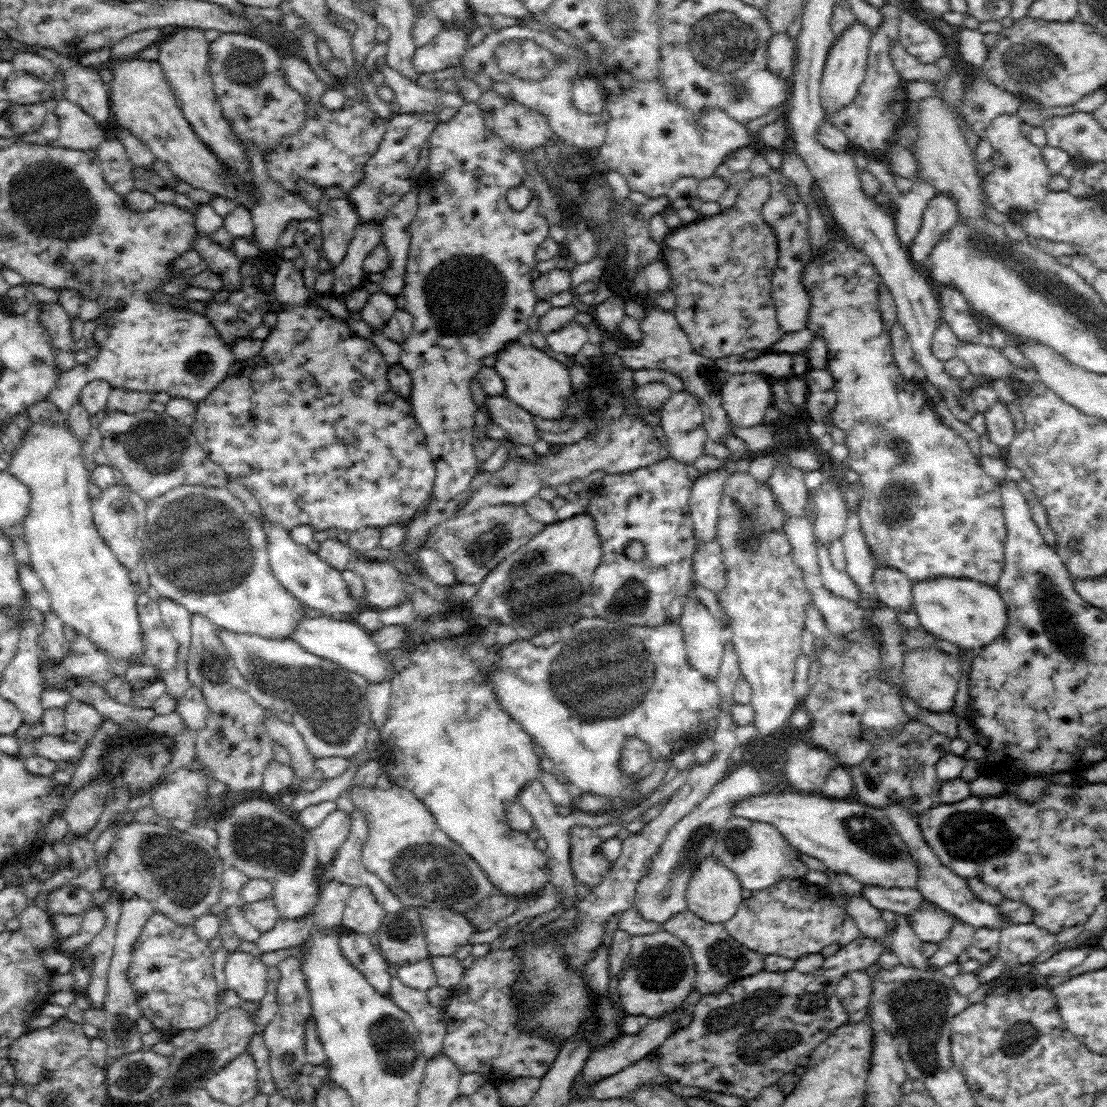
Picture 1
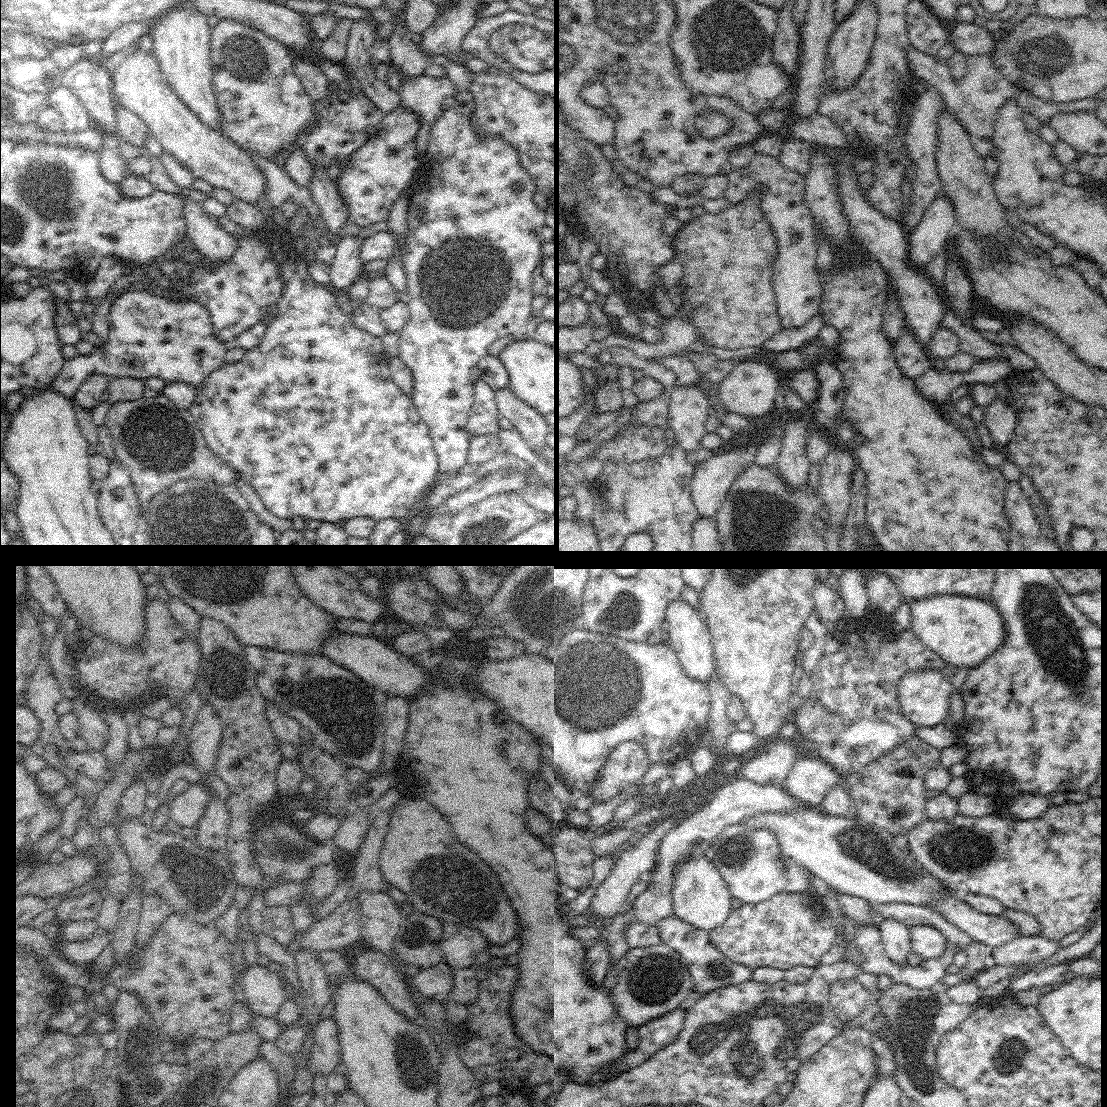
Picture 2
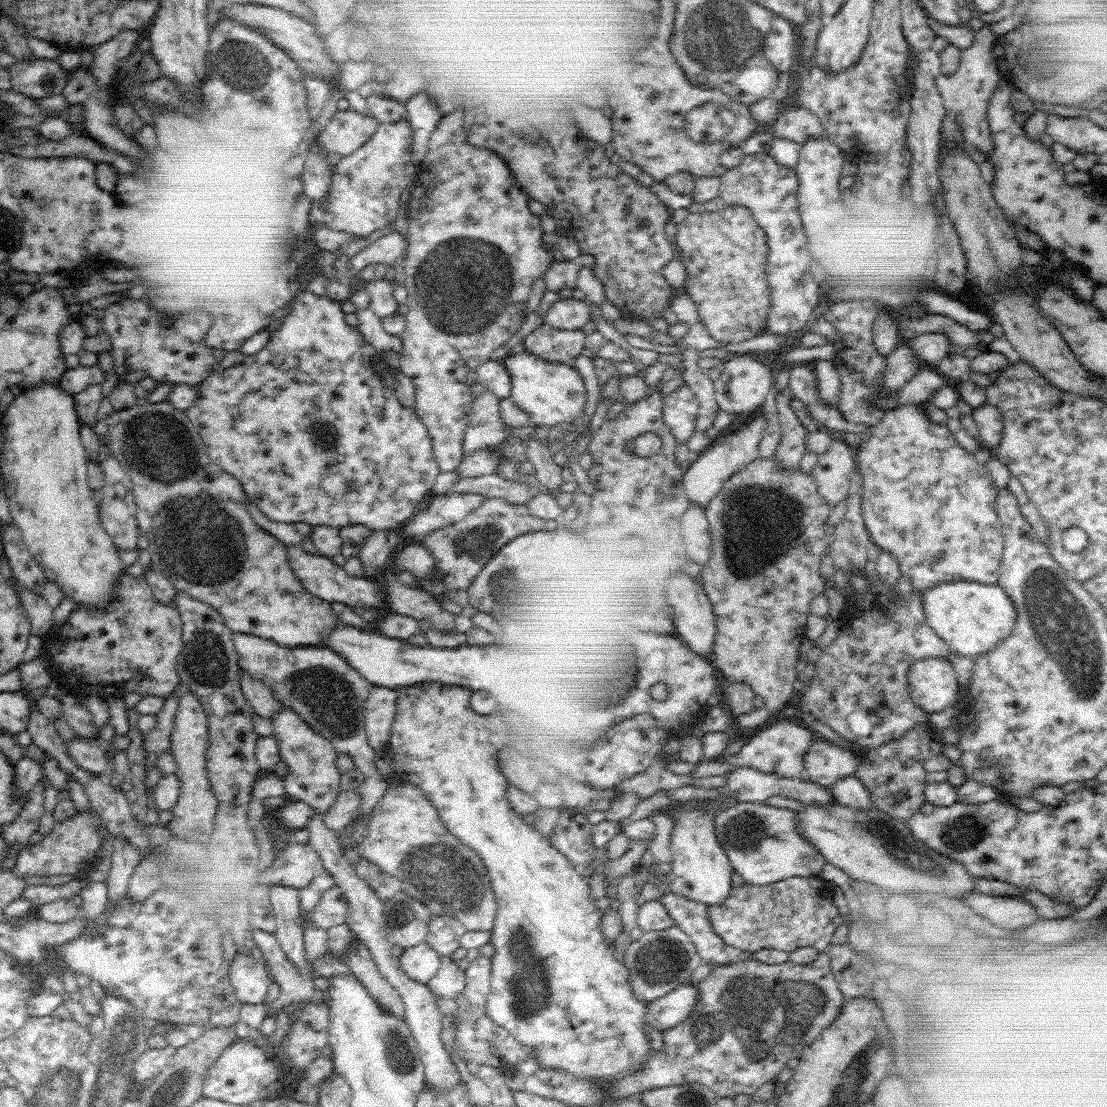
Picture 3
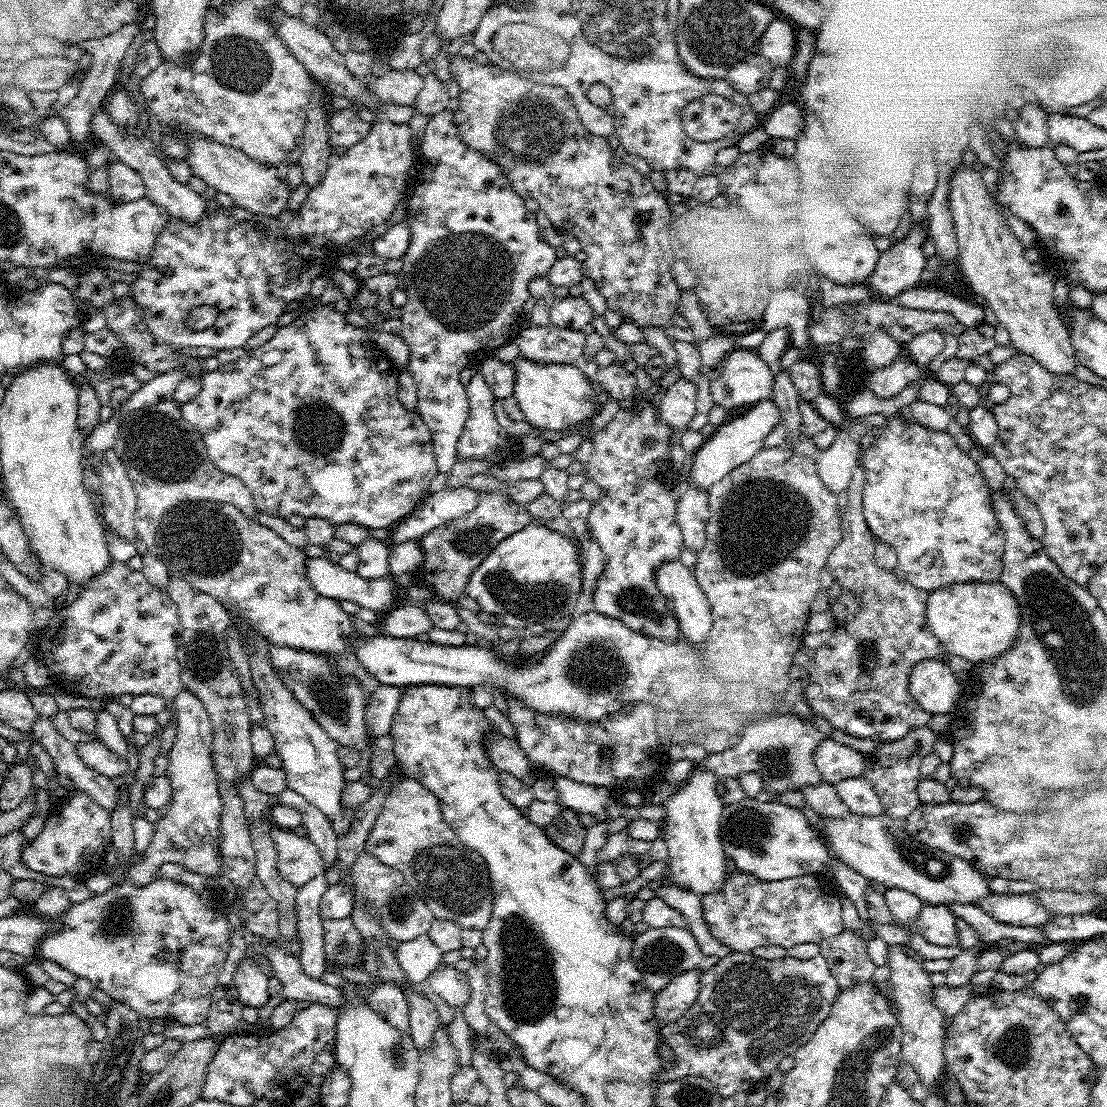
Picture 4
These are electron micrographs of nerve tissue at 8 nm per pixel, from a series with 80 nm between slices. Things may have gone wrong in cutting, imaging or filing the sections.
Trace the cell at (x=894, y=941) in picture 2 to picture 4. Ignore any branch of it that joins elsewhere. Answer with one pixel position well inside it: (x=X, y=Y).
(x=904, y=906)

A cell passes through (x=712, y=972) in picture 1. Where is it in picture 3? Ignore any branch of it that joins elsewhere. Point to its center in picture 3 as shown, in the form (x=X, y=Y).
(x=693, y=918)

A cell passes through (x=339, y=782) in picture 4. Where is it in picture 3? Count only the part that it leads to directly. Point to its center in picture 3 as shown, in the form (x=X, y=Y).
(x=314, y=777)

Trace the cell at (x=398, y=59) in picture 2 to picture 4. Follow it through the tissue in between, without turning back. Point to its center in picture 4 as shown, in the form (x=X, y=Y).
(x=404, y=87)

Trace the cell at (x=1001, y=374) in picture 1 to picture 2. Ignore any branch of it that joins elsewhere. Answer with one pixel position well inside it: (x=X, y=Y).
(x=971, y=340)

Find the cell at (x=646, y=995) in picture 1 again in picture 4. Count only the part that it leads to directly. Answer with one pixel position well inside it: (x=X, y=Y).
(x=660, y=954)

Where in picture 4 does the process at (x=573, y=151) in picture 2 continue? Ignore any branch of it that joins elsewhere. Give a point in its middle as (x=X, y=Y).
(x=531, y=130)

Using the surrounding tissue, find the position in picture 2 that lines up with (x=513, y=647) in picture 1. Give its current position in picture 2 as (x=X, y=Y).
(x=529, y=659)

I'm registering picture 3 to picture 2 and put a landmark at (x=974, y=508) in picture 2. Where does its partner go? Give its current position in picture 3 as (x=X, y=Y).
(x=969, y=511)

